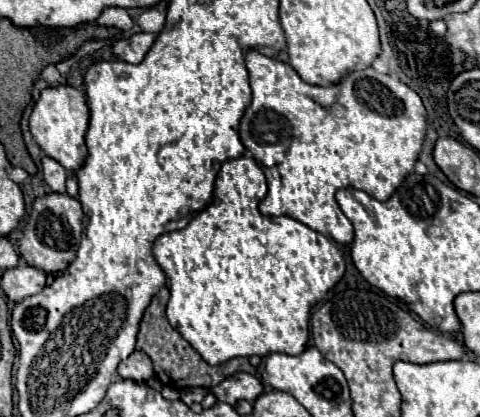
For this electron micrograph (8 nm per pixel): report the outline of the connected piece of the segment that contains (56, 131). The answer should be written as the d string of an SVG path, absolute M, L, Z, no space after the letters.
M72 86L46 88L40 94L40 100L36 102L30 114L30 132L46 156L62 164L66 172L76 172L88 158L88 148L84 144L84 134L88 130L88 118L90 118L90 110L86 106L84 92Z

